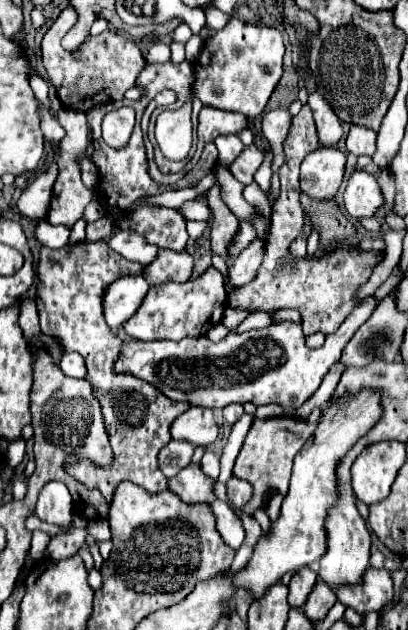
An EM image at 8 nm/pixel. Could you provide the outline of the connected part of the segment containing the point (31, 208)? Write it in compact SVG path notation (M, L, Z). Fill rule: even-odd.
M55 143L53 151L53 163L51 167L39 175L19 197L17 201L17 211L23 217L29 219L43 219L43 213L47 213L47 201L51 199L51 189L57 179L57 157L59 157L59 143Z

